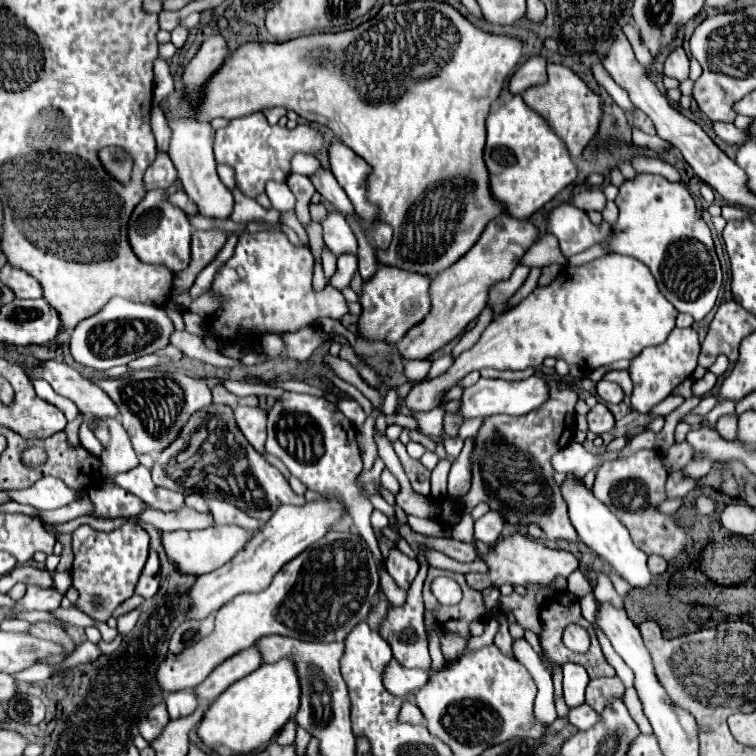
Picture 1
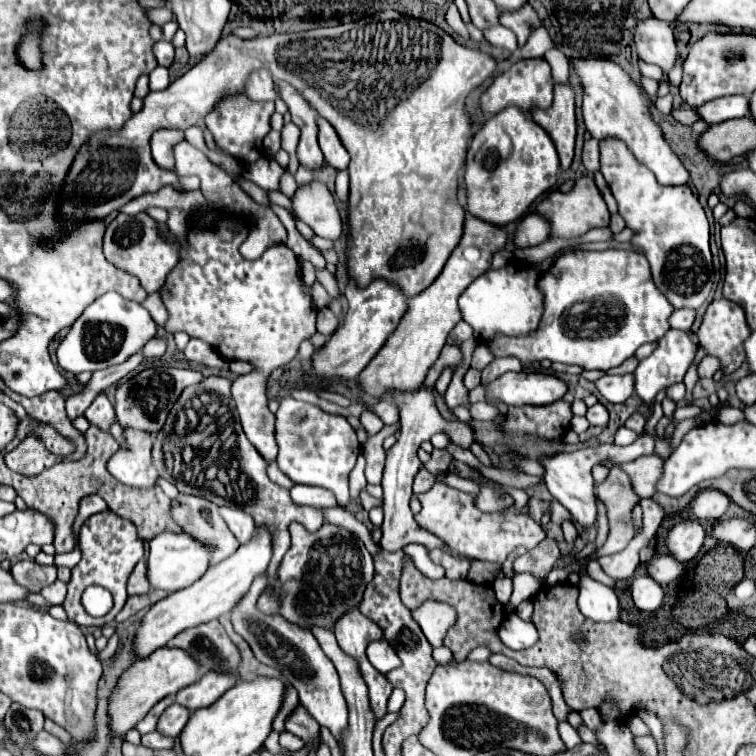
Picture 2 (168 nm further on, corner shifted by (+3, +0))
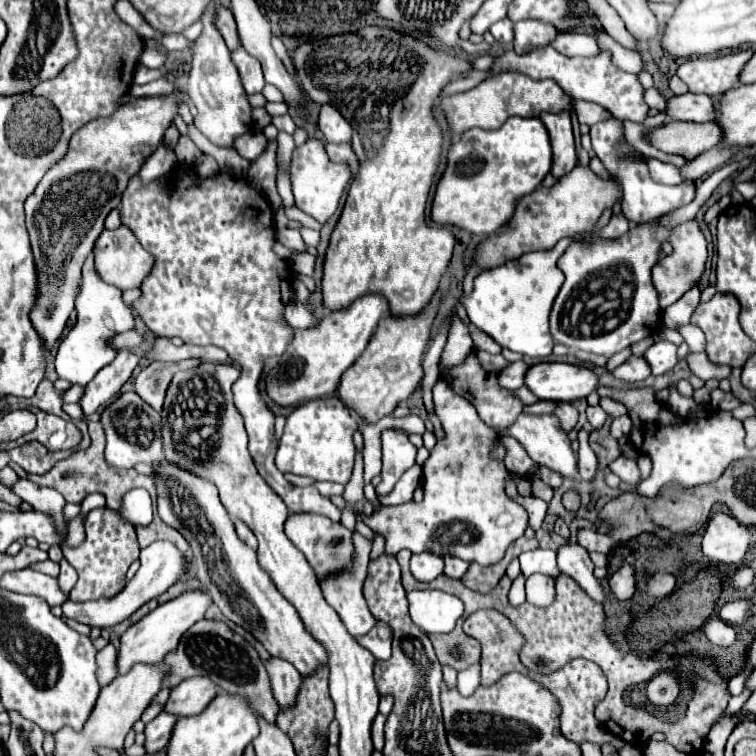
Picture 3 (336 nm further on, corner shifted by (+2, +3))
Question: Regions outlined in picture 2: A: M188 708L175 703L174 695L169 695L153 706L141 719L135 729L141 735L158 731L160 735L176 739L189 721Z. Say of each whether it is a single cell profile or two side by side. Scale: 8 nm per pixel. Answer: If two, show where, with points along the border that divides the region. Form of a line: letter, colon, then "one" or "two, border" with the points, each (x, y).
A: two, border (174, 703), (172, 702), (160, 714), (156, 721), (156, 730)

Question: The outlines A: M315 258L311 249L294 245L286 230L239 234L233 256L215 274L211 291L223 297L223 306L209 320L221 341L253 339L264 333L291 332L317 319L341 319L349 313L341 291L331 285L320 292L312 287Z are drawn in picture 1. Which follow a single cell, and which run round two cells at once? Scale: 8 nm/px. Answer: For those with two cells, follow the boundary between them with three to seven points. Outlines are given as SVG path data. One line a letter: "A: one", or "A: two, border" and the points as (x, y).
A: one

